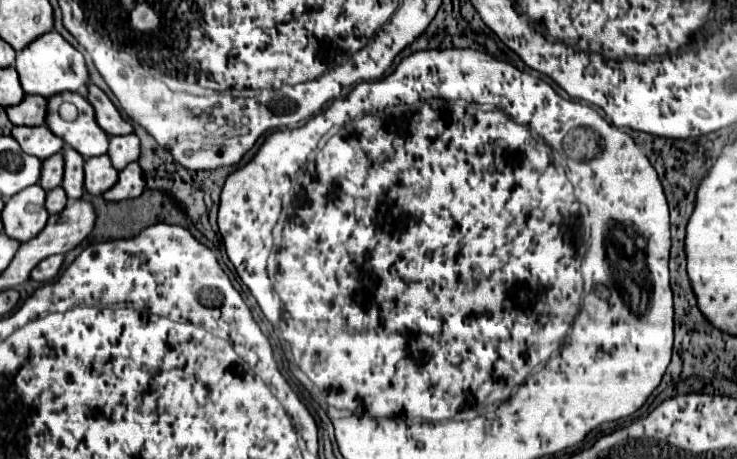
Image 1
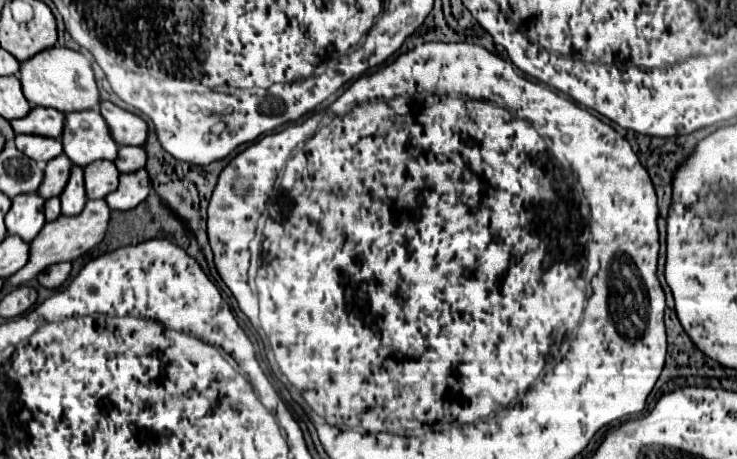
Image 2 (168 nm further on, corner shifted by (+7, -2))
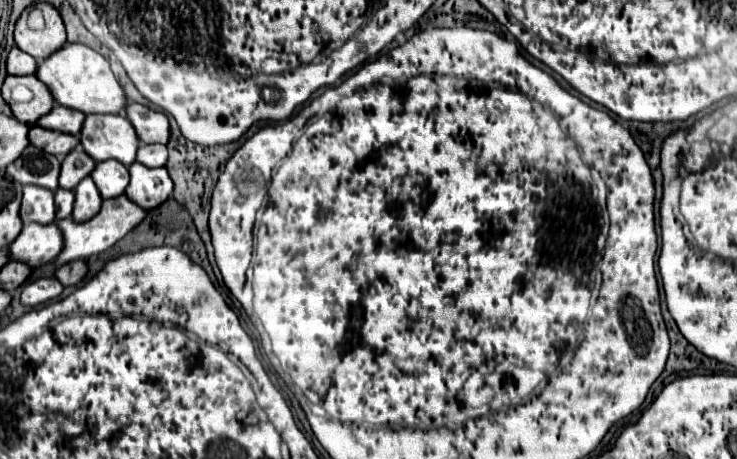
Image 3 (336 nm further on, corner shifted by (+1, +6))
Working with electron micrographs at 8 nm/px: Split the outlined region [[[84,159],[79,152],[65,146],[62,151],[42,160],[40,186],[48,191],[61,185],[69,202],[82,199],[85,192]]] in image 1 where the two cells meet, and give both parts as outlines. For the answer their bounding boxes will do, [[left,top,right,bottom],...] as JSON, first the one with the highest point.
[[61,146,84,202],[40,150,64,191]]

